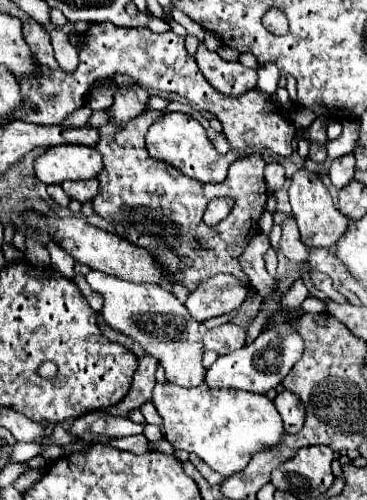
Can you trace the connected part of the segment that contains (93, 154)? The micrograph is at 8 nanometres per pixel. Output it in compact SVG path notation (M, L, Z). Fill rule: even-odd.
M63 144L49 148L35 162L35 174L45 184L63 184L65 180L91 180L101 174L101 154L91 146Z

